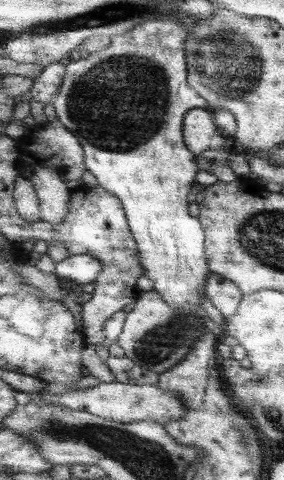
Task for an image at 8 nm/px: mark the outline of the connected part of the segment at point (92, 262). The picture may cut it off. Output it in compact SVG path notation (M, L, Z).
M70 256L62 260L60 264L54 264L56 276L66 284L90 284L96 282L100 272L104 270L104 264L94 256Z

